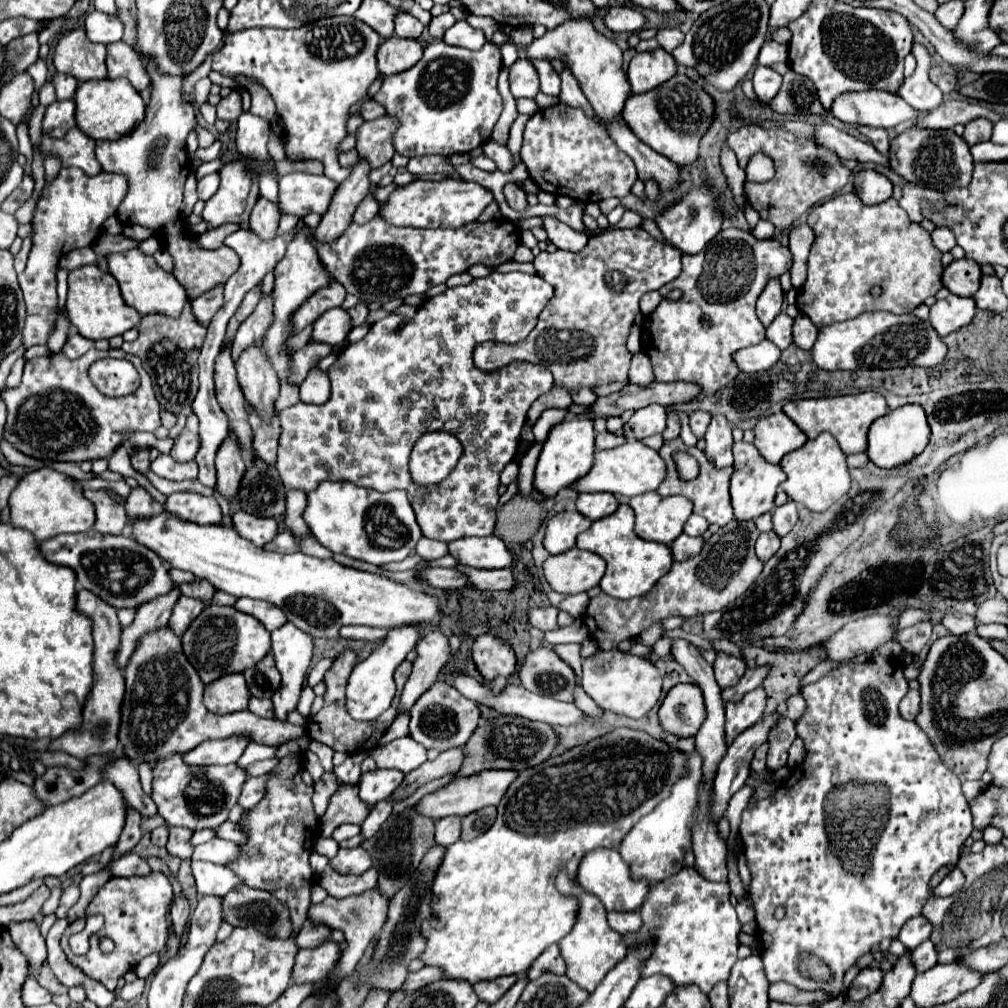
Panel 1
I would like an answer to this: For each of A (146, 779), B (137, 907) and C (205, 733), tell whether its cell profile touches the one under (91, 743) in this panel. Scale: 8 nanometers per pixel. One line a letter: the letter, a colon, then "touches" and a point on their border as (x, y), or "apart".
A: apart
B: apart
C: touches (120, 710)

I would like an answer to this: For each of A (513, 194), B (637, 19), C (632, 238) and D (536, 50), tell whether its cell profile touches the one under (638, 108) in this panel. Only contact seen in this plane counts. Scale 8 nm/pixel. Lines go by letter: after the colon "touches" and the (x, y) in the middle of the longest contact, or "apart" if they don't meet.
A: apart
B: apart
C: apart
D: touches (624, 104)

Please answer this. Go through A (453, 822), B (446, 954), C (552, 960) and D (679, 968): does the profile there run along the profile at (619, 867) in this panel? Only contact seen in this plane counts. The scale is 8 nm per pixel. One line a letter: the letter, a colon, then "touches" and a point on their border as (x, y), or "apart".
A: apart
B: touches (586, 855)
C: apart
D: touches (646, 897)

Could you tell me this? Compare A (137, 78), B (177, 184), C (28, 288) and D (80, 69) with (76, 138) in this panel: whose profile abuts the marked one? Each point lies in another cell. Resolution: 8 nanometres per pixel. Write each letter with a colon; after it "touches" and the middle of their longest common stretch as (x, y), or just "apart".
A: apart
B: touches (96, 157)
C: touches (82, 170)
D: apart

